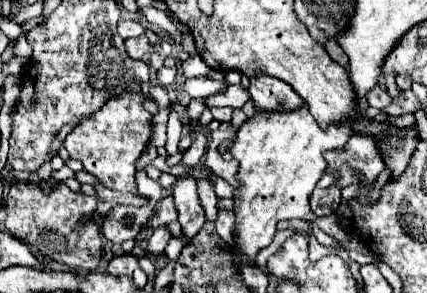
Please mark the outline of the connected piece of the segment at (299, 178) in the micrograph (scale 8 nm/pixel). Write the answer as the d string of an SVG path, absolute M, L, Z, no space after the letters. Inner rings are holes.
M304 105L298 111L272 111L272 113L260 113L256 111L254 119L248 119L236 135L236 141L230 149L232 157L238 161L238 173L236 179L240 183L238 189L234 189L234 215L236 215L236 255L248 257L248 261L254 265L256 255L262 247L268 247L272 243L276 233L276 223L282 219L296 219L298 215L304 215L304 221L316 221L316 225L328 233L336 243L350 251L362 251L364 245L358 239L350 239L348 233L342 229L338 219L330 217L316 217L310 211L310 195L318 179L324 175L326 161L324 153L334 147L342 147L350 137L350 127L342 125L330 125L326 131L318 127L314 117L310 115L308 107Z

